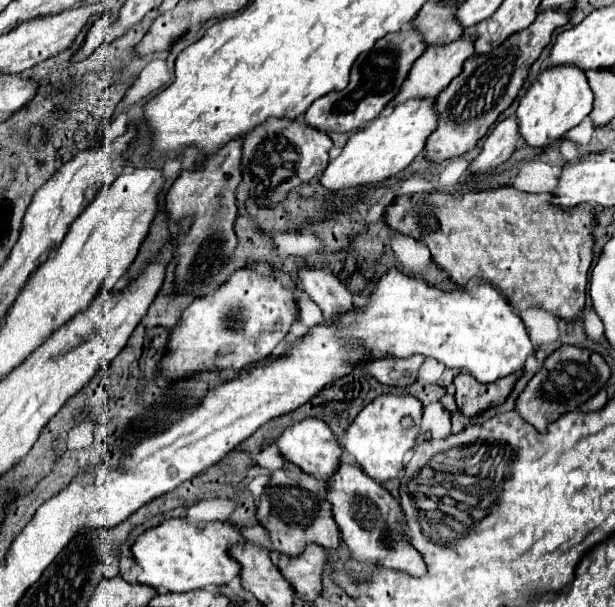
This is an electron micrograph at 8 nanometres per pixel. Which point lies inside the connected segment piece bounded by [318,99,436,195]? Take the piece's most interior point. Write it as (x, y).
(389, 144)

